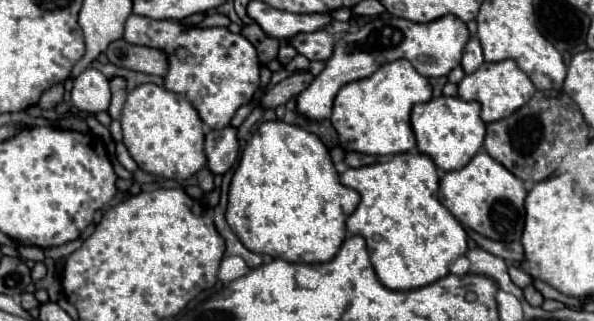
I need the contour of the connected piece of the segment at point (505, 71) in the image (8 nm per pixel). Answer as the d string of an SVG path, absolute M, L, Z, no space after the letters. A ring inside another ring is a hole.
M506 59L506 61L498 61L498 63L482 63L474 73L466 75L458 83L458 97L464 99L464 101L478 101L482 105L480 117L486 123L492 123L492 121L498 121L502 117L508 117L510 113L514 113L516 109L526 105L526 101L530 101L534 91L536 91L534 83L516 65L514 59Z

